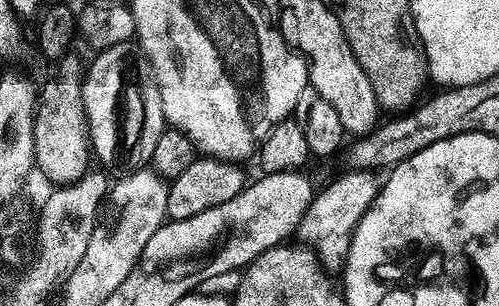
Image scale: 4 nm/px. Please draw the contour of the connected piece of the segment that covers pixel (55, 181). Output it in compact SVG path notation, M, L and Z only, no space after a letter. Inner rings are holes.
M66 73L63 77L57 79L57 81L50 82L45 91L44 95L40 97L40 100L37 102L35 111L34 111L34 126L32 127L32 139L34 140L34 163L37 169L37 172L42 172L48 180L51 181L51 186L57 187L60 185L71 185L76 183L78 180L83 177L84 174L91 168L90 161L92 162L92 150L90 147L90 138L88 136L88 126L86 123L86 112L82 110L82 86L80 84L79 78L76 76L73 77L72 74Z

